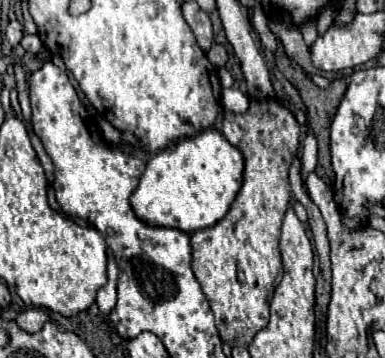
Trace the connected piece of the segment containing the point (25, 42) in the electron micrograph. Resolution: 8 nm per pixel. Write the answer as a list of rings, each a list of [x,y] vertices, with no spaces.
[[[26,34],[26,36],[22,38],[20,46],[22,46],[26,52],[36,54],[36,52],[38,52],[38,48],[42,48],[42,42],[40,42],[40,38],[38,38],[36,34]]]

